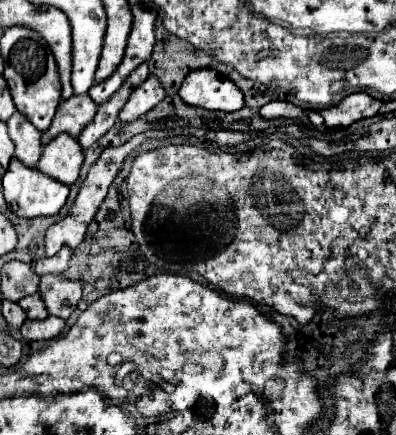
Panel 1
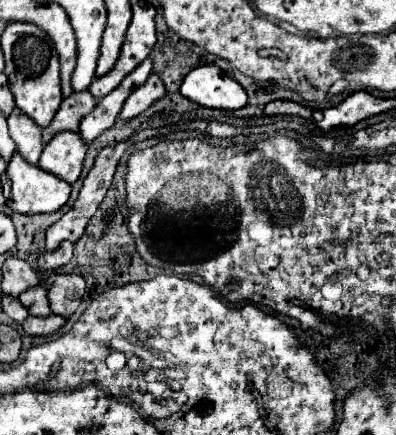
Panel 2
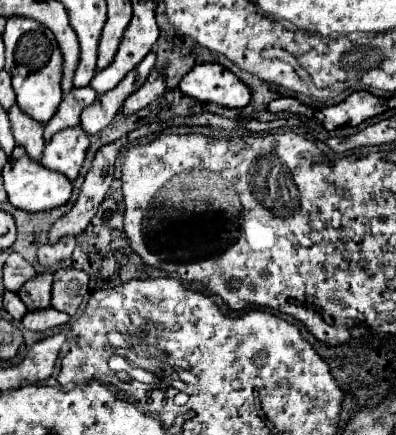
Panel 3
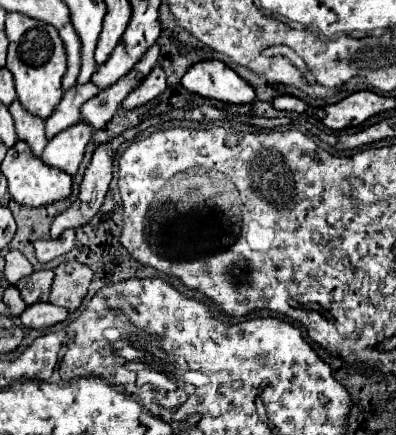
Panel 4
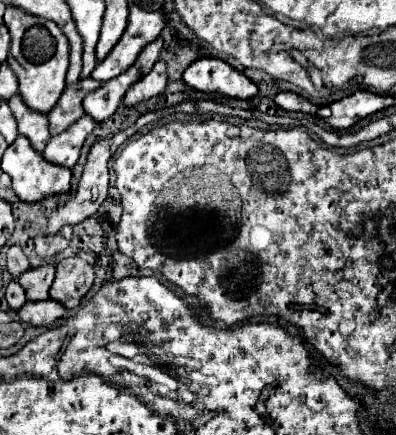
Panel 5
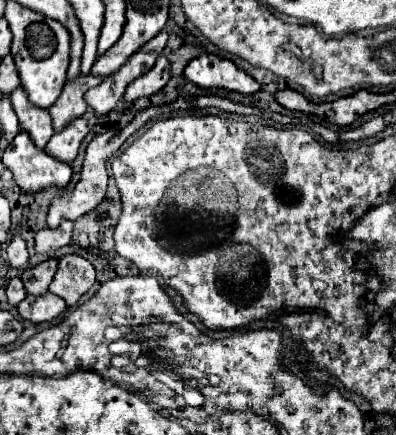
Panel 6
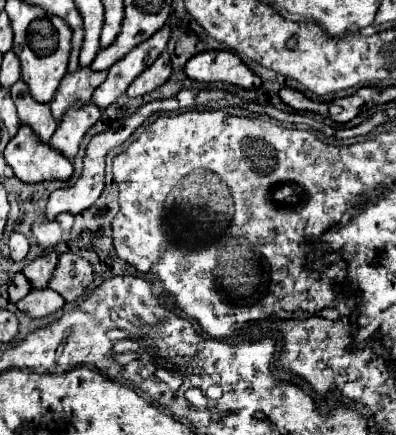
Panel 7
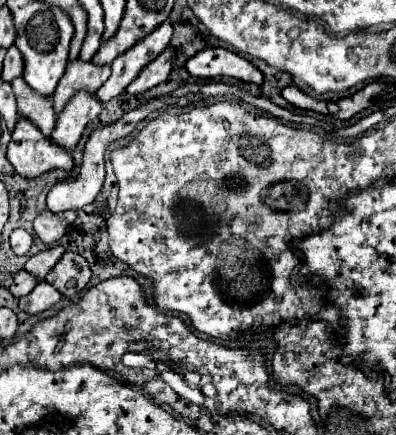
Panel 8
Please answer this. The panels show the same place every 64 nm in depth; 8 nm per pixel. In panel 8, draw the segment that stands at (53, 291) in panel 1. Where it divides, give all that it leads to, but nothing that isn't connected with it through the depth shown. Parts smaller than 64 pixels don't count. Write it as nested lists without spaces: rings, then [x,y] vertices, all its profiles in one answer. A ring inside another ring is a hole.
[[[66,252],[44,280],[52,284],[56,290],[60,290],[62,296],[70,298],[84,290],[84,286],[90,282],[90,276],[92,272],[88,262],[76,252]]]

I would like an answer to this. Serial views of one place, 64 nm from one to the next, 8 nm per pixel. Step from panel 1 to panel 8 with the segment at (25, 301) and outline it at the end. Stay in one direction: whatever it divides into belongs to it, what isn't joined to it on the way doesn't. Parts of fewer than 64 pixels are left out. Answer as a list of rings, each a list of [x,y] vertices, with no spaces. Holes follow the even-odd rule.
[[[54,246],[54,248],[42,250],[42,252],[34,254],[34,256],[26,262],[24,270],[26,270],[26,272],[30,272],[30,274],[34,274],[36,278],[44,280],[44,276],[54,268],[54,264],[62,258],[62,254],[64,254],[64,252],[66,252],[66,250],[64,250],[64,246]]]

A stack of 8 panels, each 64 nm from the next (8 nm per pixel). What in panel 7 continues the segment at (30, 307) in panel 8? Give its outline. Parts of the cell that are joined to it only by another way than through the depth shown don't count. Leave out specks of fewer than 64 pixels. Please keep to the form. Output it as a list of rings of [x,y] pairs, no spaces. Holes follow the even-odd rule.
[[[34,288],[30,290],[28,296],[24,296],[22,300],[16,302],[18,310],[32,316],[32,318],[42,318],[42,316],[48,316],[56,310],[60,310],[64,306],[64,298],[54,292],[52,288]]]

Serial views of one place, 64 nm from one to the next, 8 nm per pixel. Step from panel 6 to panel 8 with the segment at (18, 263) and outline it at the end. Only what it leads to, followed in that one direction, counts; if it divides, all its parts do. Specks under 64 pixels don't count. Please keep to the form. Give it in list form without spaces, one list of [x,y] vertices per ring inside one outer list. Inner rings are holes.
[[[22,228],[14,230],[12,236],[10,236],[10,246],[12,246],[14,254],[18,254],[18,256],[24,256],[30,250],[32,242],[34,242],[34,236],[28,230],[22,230]]]

